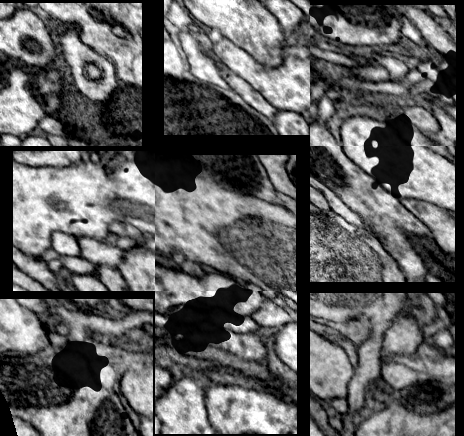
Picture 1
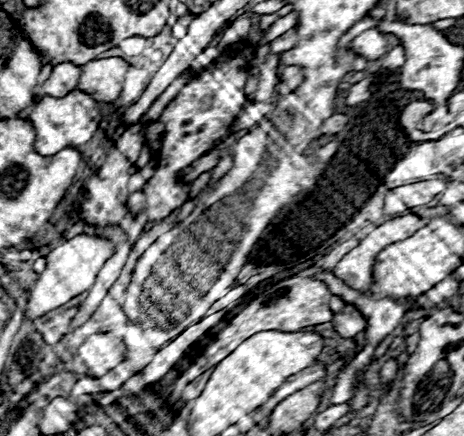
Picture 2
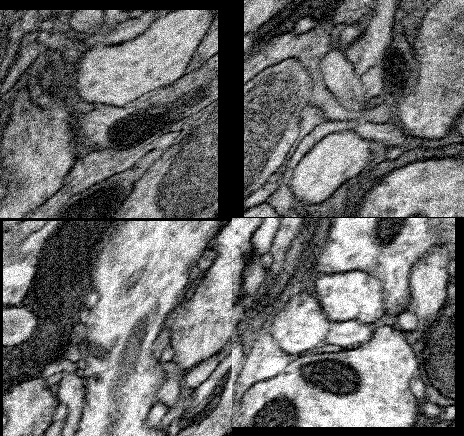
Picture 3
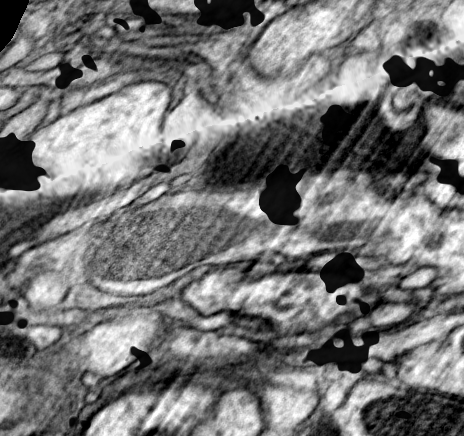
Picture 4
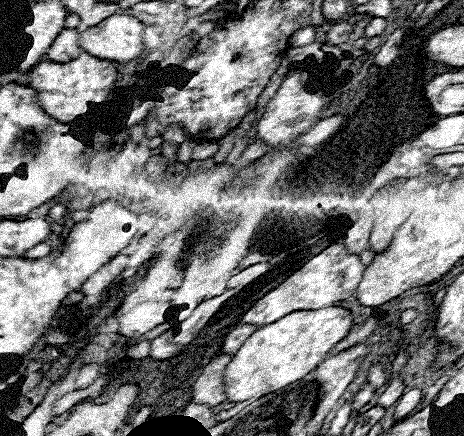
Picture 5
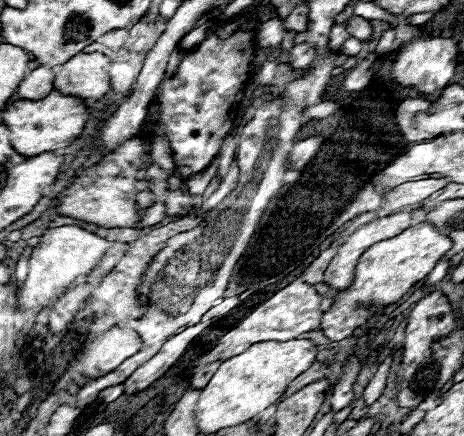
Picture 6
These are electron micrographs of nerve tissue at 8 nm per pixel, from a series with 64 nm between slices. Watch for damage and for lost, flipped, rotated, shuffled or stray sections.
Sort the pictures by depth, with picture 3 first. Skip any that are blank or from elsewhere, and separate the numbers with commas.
3, 1, 4, 2, 6, 5

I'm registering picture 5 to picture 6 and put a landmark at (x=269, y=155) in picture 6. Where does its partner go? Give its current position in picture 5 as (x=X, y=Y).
(x=297, y=130)

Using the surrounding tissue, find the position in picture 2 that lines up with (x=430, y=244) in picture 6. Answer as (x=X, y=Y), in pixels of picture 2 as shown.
(x=440, y=246)

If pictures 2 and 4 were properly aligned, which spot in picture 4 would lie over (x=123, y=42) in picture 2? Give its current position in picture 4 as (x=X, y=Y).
(x=328, y=415)

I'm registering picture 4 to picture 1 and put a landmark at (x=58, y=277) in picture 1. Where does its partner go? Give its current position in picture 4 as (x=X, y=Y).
(x=417, y=312)

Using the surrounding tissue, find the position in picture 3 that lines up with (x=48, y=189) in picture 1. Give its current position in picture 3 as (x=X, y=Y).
(x=103, y=419)

